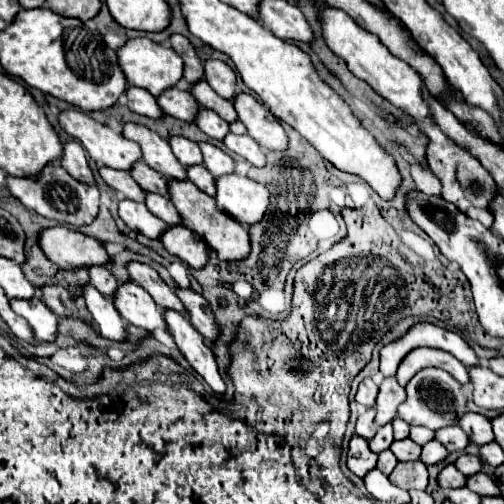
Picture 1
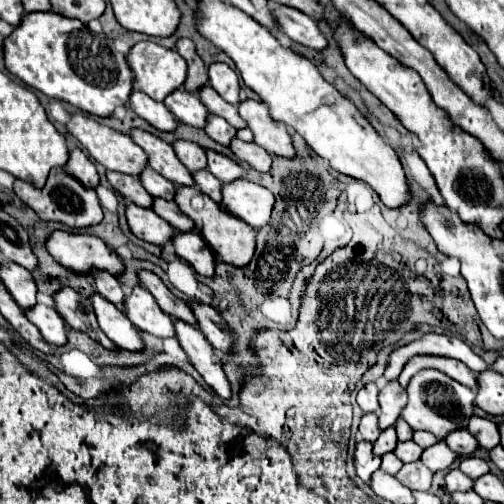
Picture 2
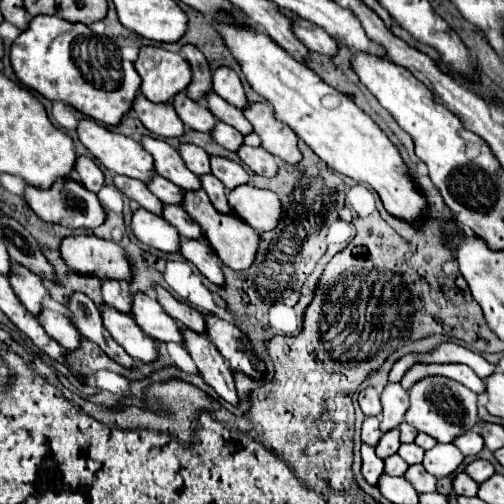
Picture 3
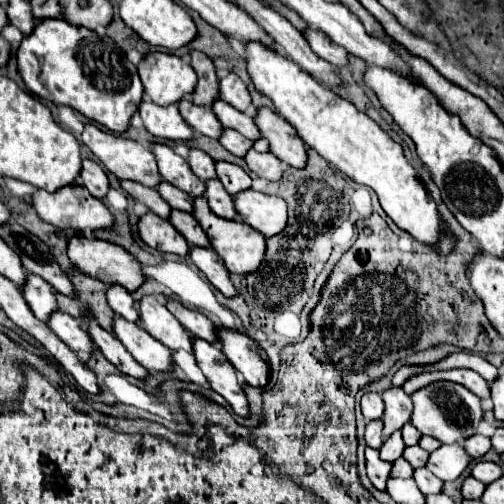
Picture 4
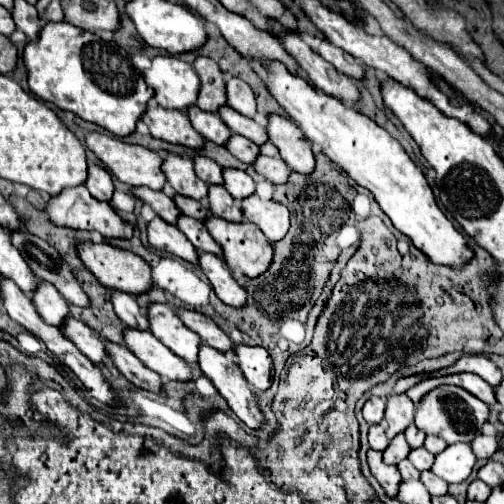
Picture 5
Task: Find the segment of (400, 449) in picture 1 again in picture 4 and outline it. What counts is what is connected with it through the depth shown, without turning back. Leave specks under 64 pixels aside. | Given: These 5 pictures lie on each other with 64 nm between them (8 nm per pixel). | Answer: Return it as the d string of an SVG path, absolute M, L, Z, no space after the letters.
M408 446L406 450L404 450L404 458L412 464L412 468L422 468L422 466L426 466L426 462L428 462L428 452L426 450L422 450L420 446Z

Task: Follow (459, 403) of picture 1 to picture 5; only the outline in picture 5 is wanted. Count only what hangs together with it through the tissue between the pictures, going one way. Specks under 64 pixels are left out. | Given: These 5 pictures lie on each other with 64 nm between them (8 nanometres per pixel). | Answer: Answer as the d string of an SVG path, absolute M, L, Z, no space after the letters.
M440 386L432 390L416 408L416 420L414 424L424 430L426 434L434 434L444 438L448 444L466 442L470 444L480 432L482 424L488 420L490 408L482 400L476 400L476 396L468 394L464 388L458 386Z

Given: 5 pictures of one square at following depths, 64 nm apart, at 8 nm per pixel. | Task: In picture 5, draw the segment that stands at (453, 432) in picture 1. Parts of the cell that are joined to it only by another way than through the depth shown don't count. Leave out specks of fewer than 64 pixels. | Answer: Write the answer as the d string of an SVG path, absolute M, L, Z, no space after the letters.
M480 434L480 436L476 436L476 440L470 446L478 458L490 458L498 450L498 440Z

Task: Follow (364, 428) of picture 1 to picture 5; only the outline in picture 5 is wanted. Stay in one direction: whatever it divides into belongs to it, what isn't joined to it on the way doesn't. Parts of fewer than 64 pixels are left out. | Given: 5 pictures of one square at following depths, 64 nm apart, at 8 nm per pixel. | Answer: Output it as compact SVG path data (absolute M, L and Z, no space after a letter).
M382 422L382 424L370 426L368 440L370 440L370 448L372 448L372 450L384 452L384 448L388 448L388 444L390 444L390 440L386 438L386 424Z

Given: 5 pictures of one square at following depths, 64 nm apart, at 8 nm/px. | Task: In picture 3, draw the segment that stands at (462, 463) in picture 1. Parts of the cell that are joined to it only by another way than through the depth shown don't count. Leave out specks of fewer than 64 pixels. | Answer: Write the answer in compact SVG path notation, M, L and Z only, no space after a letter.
M474 460L474 462L470 462L468 466L466 466L466 474L472 478L472 480L476 480L478 484L480 482L484 482L484 480L488 480L490 476L494 476L494 466L488 462L488 460Z

